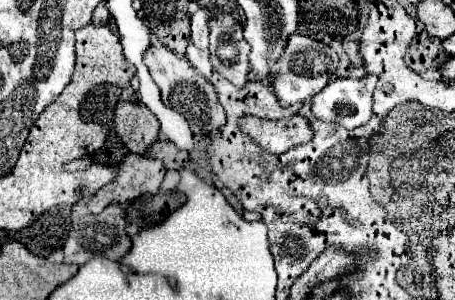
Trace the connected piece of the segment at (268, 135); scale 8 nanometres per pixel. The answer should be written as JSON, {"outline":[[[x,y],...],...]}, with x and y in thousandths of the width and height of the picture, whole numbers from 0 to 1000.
{"outline":[[[536,383],[523,403],[523,423],[571,497],[580,497],[598,517],[620,517],[633,497],[686,463],[677,403],[659,383],[642,383],[629,397],[611,397],[611,403],[571,397],[563,383]]]}

